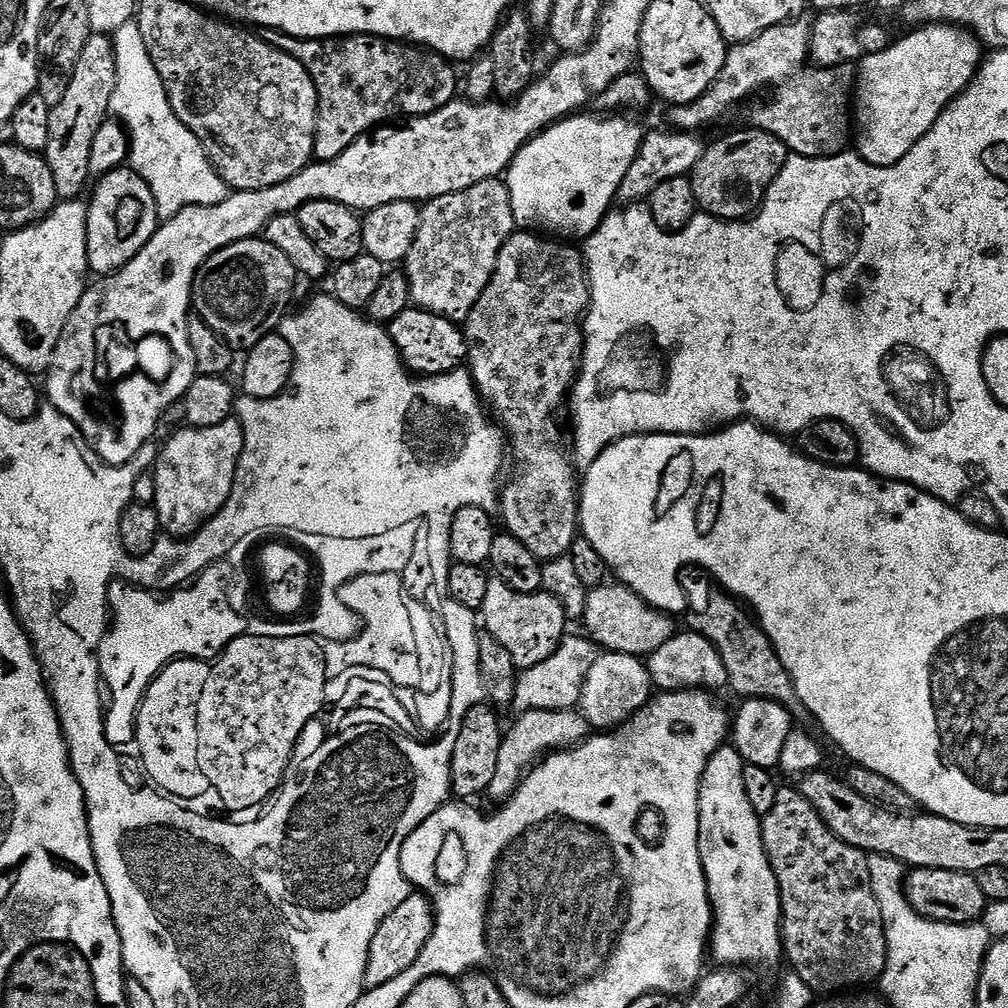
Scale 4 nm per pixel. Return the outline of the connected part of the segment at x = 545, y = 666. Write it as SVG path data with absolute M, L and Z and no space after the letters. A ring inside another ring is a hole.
M565 635L554 654L546 658L546 662L538 662L538 666L523 669L516 678L517 709L530 710L566 710L575 709L580 703L582 686L586 682L586 674L590 674L590 666L594 666L598 648L592 640L583 635Z

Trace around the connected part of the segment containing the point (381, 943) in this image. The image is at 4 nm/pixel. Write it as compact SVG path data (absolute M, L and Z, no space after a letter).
M409 894L406 902L402 902L402 906L398 906L398 910L391 912L378 926L378 930L370 942L366 974L364 975L365 989L382 986L386 982L390 982L390 978L398 978L398 974L402 974L402 970L410 970L410 966L414 966L418 954L422 954L432 933L432 927L435 925L436 917L432 901L423 894Z

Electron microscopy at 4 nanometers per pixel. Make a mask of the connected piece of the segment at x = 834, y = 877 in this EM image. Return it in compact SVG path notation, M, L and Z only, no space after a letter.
M781 787L778 802L774 802L770 814L762 818L760 833L780 891L782 952L792 963L794 975L802 978L808 989L816 994L844 994L847 988L860 988L871 980L872 983L879 981L888 961L888 943L882 910L874 898L868 856L838 839L826 822L822 822L818 810L814 810L795 787Z

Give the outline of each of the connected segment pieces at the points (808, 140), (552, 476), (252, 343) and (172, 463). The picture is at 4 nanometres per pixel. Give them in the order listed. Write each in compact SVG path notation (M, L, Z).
M797 18L788 24L770 26L770 30L762 30L754 38L744 40L741 44L732 44L728 57L722 66L722 74L718 74L715 87L720 88L720 100L716 94L698 98L689 104L677 104L669 107L668 120L676 130L701 130L716 124L723 118L724 112L731 110L735 104L743 102L747 96L760 92L773 84L776 93L752 116L753 129L769 132L774 138L781 140L789 153L797 156L839 156L850 144L850 133L854 128L854 72L849 65L843 64L837 68L818 68L807 66L812 47L812 25L807 19Z
M516 230L502 246L494 274L462 328L468 344L467 371L471 372L476 391L494 413L510 441L512 477L508 485L506 480L498 496L498 512L504 515L503 527L542 562L569 555L572 544L578 539L578 468L570 455L569 445L567 448L560 441L556 415L569 399L580 370L580 360L584 357L582 321L589 303L588 269L583 251L556 238Z
M263 238L239 240L215 252L197 270L192 283L191 307L195 315L202 317L206 326L210 326L210 330L214 330L214 334L221 336L231 348L255 350L258 342L262 342L262 338L279 329L281 320L289 311L288 303L292 300L296 280L298 281L298 273L294 270L290 258L286 258L286 254L278 250L278 246L274 246L269 240Z
M229 418L218 426L184 426L164 444L156 460L156 503L160 527L169 537L187 538L226 506L232 493L236 467L244 449L244 431L239 420Z

